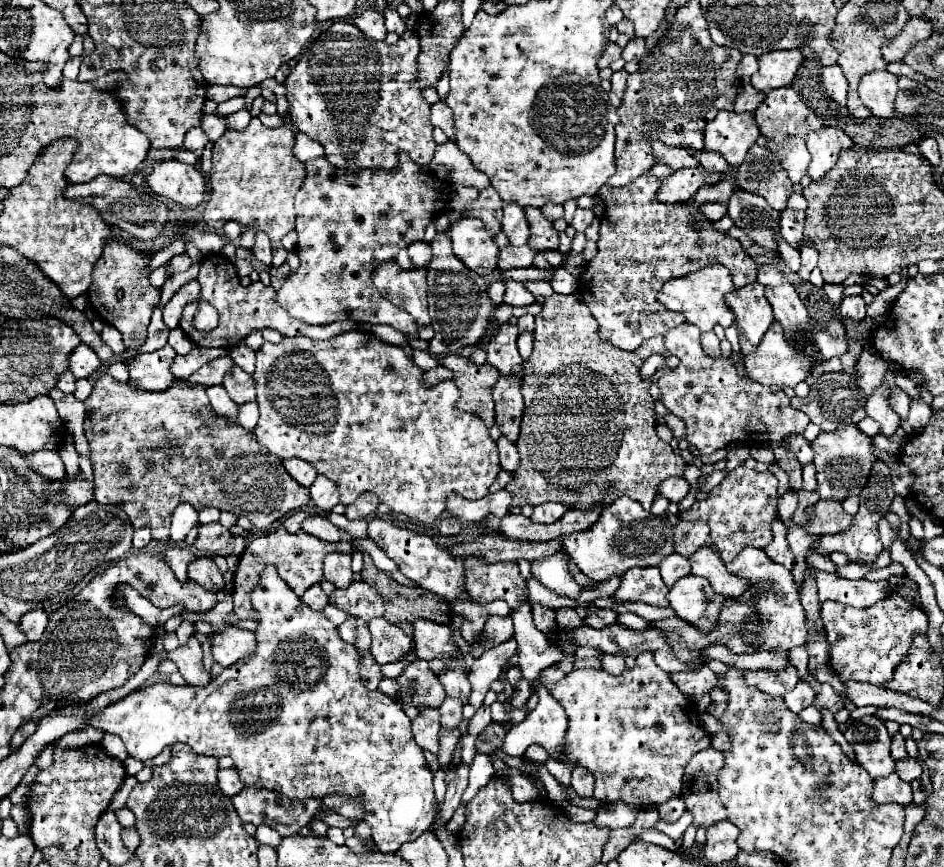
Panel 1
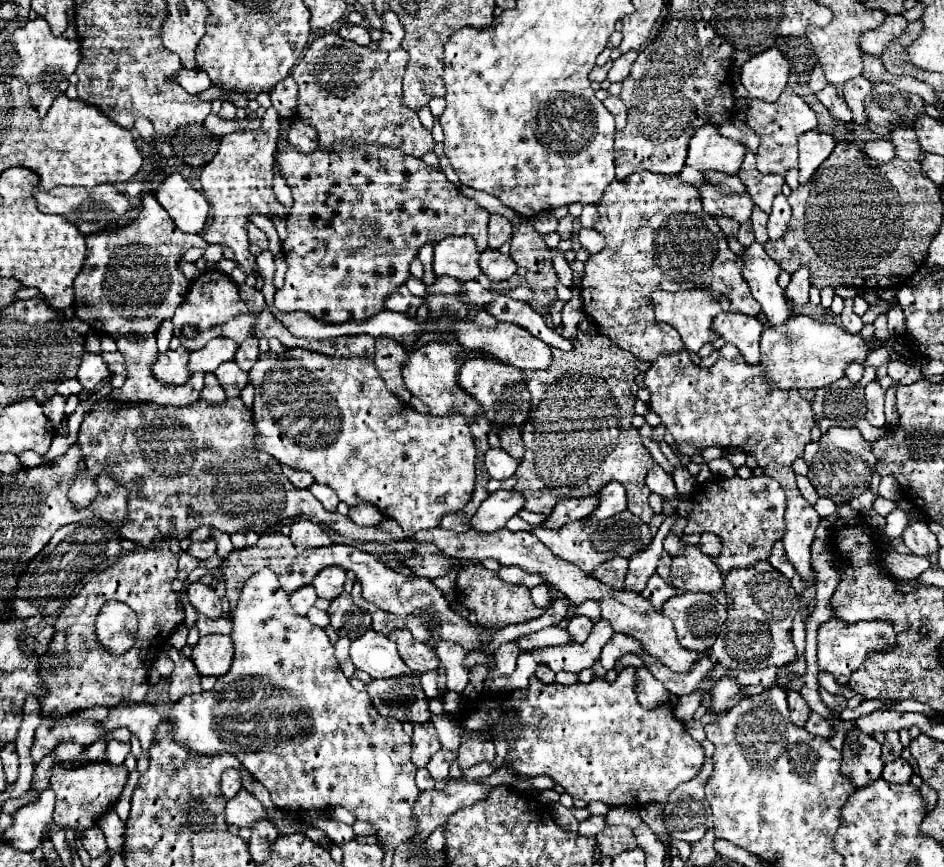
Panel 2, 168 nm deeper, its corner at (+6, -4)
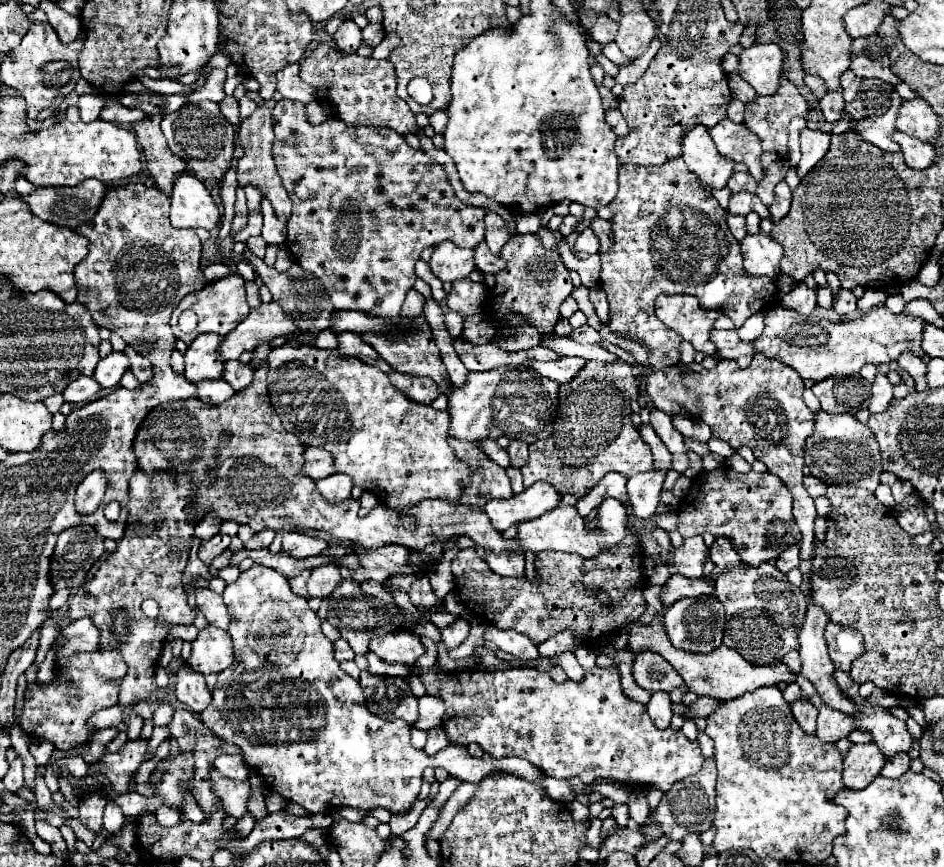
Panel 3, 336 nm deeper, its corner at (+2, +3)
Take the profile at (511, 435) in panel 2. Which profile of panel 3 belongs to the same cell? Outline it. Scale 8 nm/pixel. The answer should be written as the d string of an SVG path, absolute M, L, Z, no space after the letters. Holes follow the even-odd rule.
M511 441L511 445L507 447L509 459L511 459L511 467L521 467L527 461L527 443L525 441Z

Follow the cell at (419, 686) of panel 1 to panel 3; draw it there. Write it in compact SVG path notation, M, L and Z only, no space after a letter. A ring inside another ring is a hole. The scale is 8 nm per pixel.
M361 671L359 683L365 693L367 709L377 717L387 721L403 719L409 725L417 721L417 697L409 693L409 683L403 677L383 677Z

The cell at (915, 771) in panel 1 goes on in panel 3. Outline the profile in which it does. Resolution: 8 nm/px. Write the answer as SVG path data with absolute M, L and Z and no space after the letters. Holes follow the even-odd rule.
M897 753L891 759L887 759L885 767L881 769L881 775L889 777L889 779L899 779L909 769L909 761L911 759L907 753Z

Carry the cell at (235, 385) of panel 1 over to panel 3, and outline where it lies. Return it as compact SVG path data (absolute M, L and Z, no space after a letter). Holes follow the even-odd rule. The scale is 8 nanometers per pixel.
M227 361L225 363L225 375L223 375L223 379L235 389L235 391L239 391L239 389L245 389L247 385L251 385L251 381L253 381L253 367L247 363L241 363L241 361Z

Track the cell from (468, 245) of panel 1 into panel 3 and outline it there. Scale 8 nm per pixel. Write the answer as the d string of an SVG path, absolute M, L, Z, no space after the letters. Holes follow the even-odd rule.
M445 241L435 247L429 267L435 277L439 277L443 283L445 281L457 281L465 279L473 269L473 249L461 249L453 245L451 241Z

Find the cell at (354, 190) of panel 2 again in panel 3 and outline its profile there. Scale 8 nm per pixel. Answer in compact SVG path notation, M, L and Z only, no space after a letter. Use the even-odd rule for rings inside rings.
M291 99L277 101L273 109L273 131L273 161L293 201L293 211L287 221L287 247L305 271L321 279L335 309L399 317L403 299L417 279L413 265L425 247L451 241L473 249L483 241L485 211L461 203L443 167L421 149L409 147L399 133L383 125L355 127L339 119L311 125L305 115L305 103Z

